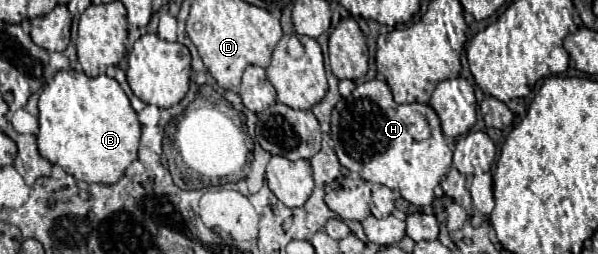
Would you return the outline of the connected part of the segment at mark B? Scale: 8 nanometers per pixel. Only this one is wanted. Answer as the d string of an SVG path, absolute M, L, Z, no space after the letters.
M60 70L42 90L38 110L38 152L50 164L62 166L66 174L84 182L116 184L136 160L140 122L128 96L114 78L106 74L90 78L78 70Z

